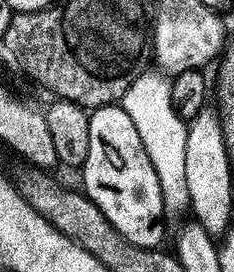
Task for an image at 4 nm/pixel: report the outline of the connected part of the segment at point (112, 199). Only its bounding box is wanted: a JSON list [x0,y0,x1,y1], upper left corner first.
[81,105,167,249]

